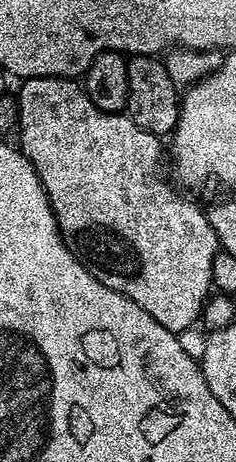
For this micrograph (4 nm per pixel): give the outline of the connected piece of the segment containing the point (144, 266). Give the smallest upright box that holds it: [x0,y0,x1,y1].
[16,76,220,334]

